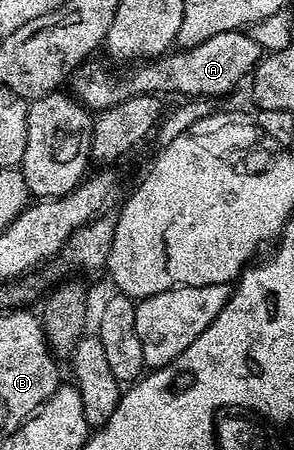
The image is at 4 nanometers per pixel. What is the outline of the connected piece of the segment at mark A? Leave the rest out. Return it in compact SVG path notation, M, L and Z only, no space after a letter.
M242 30L226 31L201 41L201 45L196 47L175 49L154 61L140 62L124 75L119 71L110 71L103 63L85 62L71 76L69 87L75 98L92 113L109 109L131 95L175 90L180 91L183 97L216 97L229 94L243 78L244 82L254 72L260 58L259 42L250 34Z

